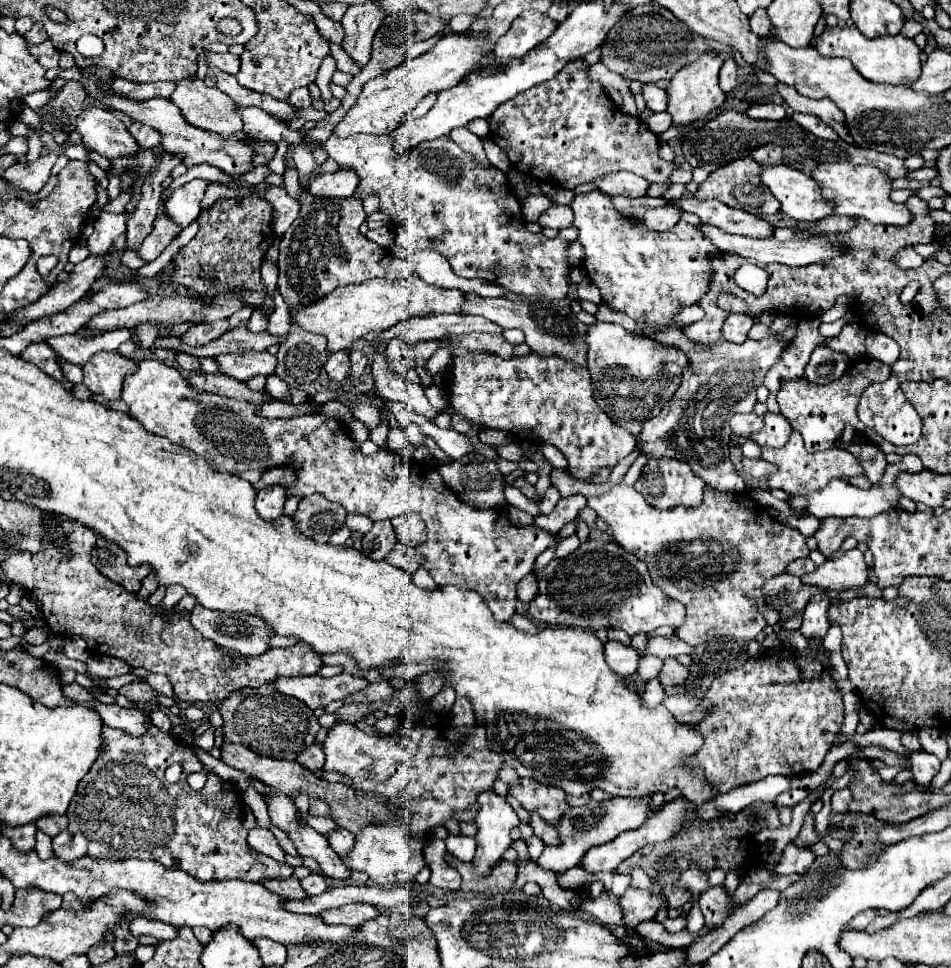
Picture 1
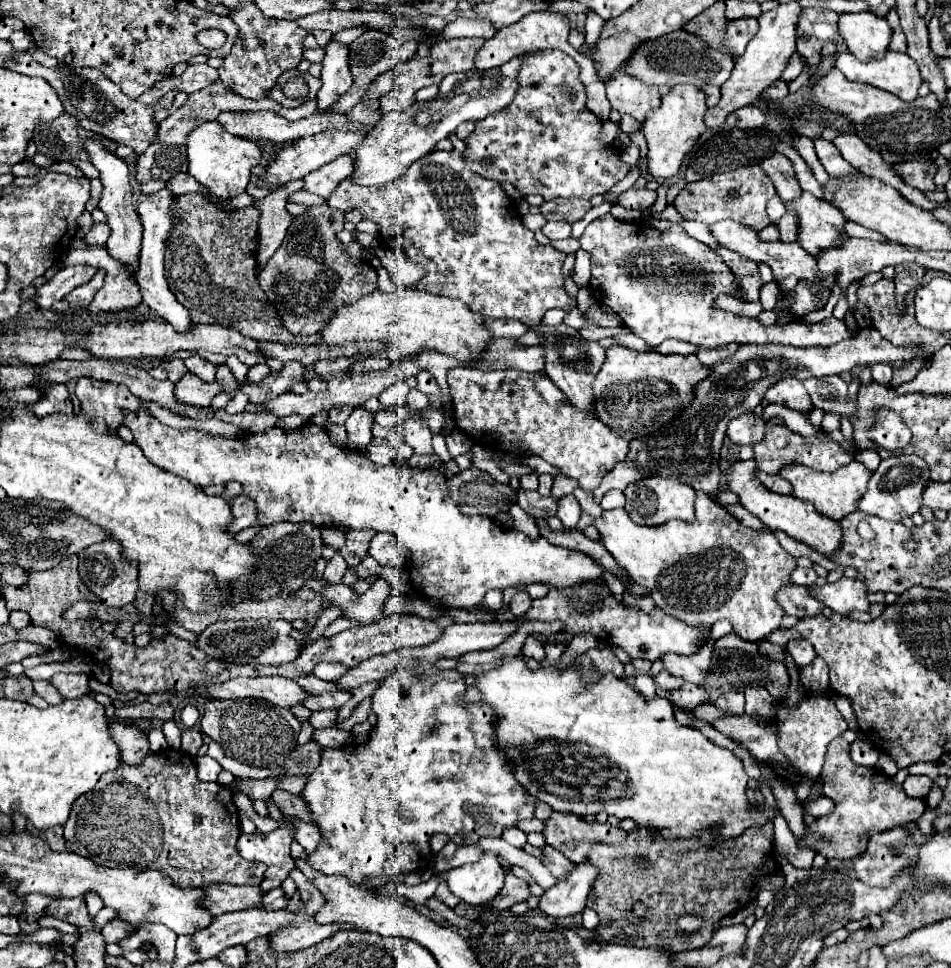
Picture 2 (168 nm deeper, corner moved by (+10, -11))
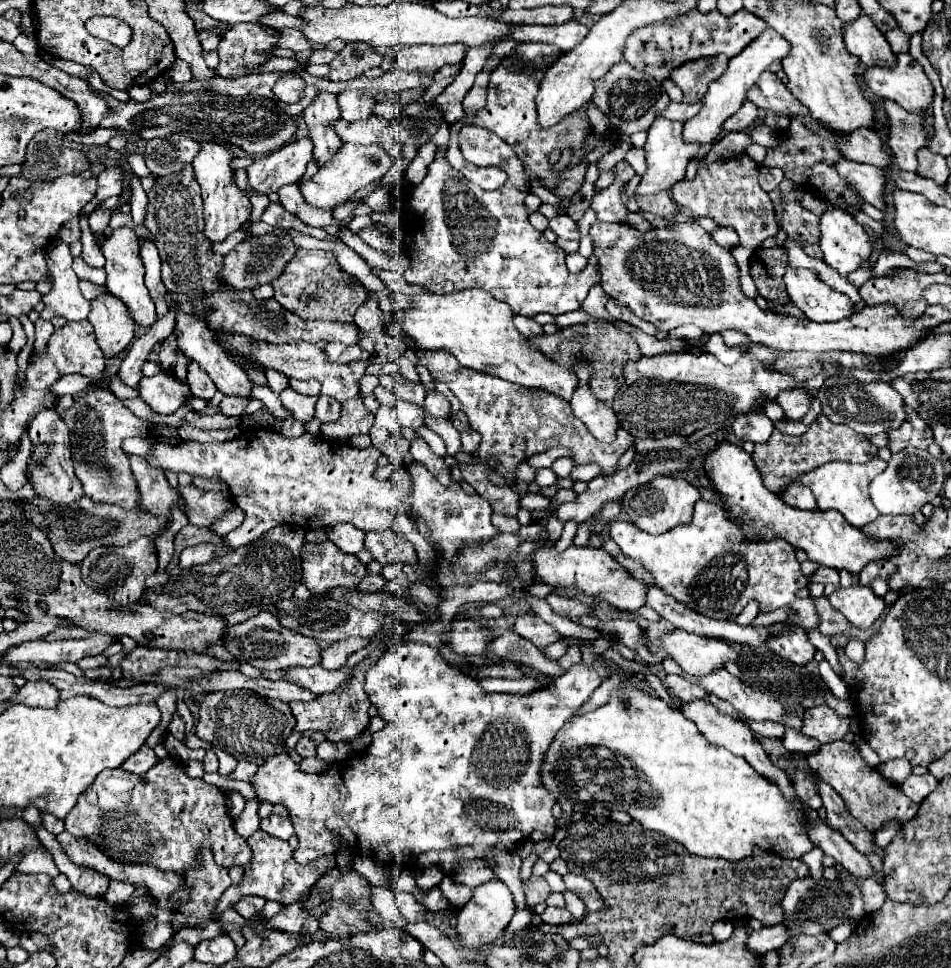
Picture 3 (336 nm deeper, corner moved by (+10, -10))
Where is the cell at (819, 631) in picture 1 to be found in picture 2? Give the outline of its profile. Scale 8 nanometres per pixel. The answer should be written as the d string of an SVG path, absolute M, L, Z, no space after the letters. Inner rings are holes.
M804 638L788 642L786 648L788 648L788 652L792 654L792 658L794 658L794 662L796 662L798 666L806 666L806 664L810 664L810 662L816 658L814 646L812 646L808 640L804 640Z

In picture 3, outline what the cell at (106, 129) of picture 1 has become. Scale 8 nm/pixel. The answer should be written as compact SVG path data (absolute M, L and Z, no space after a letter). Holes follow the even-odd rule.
M122 227L118 231L114 231L102 245L102 253L106 257L106 289L118 297L126 307L128 307L128 315L132 315L132 321L140 327L150 327L156 321L156 309L154 303L148 295L148 289L144 285L144 265L140 259L140 249L138 249L138 241L136 241L136 233L128 227Z

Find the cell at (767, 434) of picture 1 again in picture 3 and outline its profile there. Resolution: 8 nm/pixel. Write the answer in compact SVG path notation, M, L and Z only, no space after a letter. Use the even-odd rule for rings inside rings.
M824 413L818 415L818 419L808 427L808 431L800 437L784 435L778 429L774 429L772 437L766 443L756 445L752 459L762 475L762 481L768 491L780 495L780 489L788 481L796 481L800 473L812 471L820 465L826 465L830 461L846 461L846 463L868 463L878 455L878 447L870 443L868 437L858 435L848 425L836 425L832 423Z

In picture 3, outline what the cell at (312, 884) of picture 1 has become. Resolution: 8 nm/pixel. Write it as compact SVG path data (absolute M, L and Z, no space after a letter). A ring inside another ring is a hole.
M248 895L248 897L242 897L240 901L236 901L232 905L232 909L238 911L244 919L250 919L252 915L256 915L264 907L264 903L266 903L266 899L256 897L256 895Z

